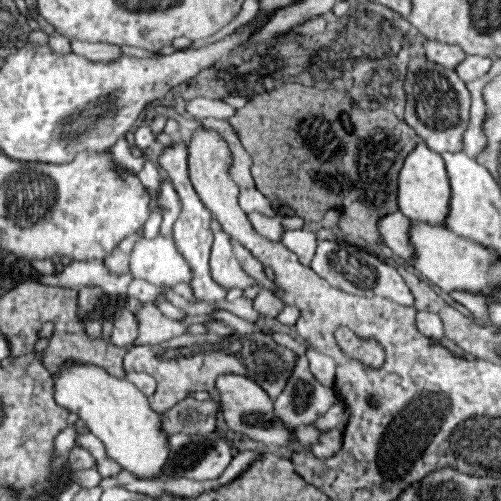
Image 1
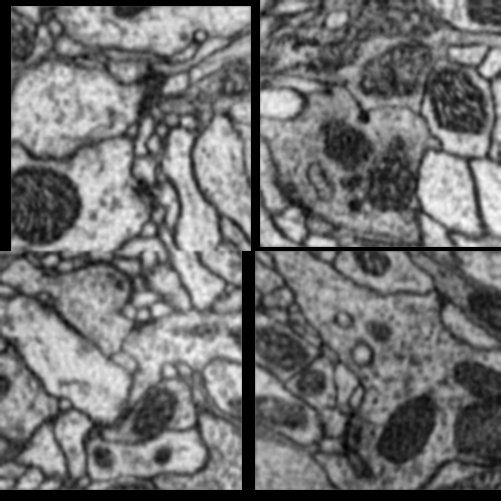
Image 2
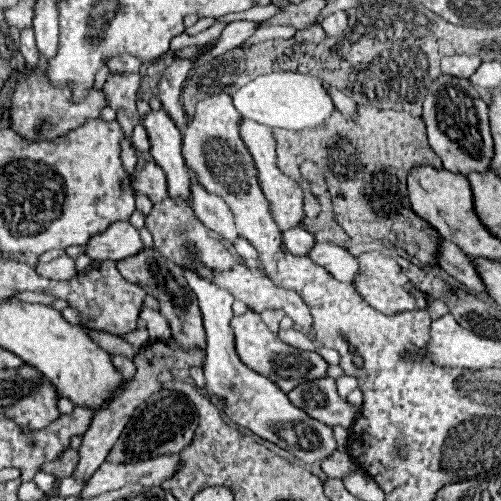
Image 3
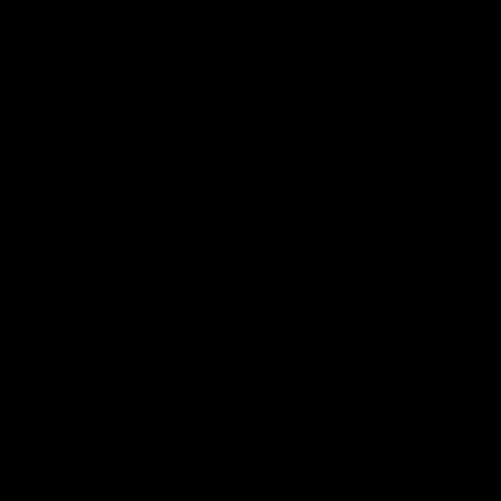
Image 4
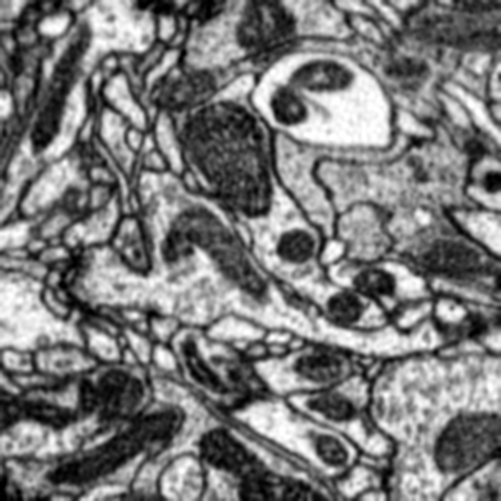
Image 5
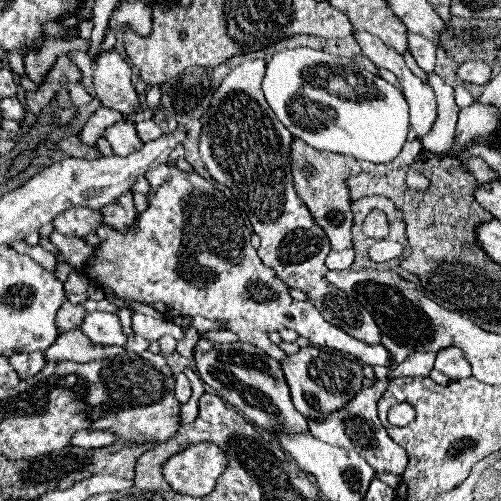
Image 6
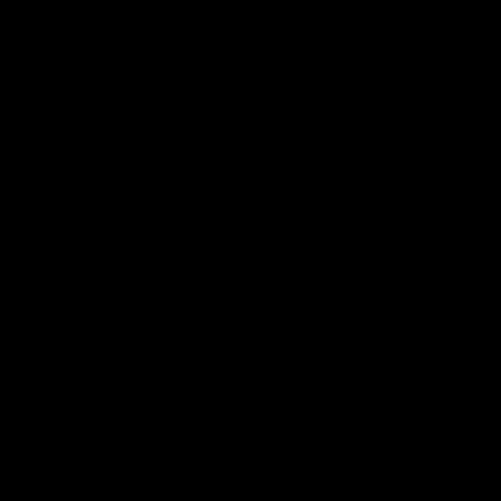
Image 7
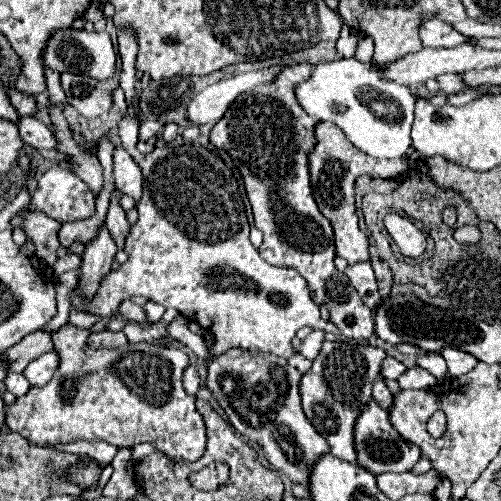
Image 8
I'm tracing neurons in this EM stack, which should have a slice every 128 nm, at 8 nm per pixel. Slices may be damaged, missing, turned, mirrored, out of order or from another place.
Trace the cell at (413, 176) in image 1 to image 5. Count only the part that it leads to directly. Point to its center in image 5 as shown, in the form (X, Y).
(491, 228)

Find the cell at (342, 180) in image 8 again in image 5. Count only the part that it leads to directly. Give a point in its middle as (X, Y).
(294, 162)

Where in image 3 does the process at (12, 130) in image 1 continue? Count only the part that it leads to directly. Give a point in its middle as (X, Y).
(36, 104)

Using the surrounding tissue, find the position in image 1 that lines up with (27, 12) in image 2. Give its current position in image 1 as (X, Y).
(15, 12)

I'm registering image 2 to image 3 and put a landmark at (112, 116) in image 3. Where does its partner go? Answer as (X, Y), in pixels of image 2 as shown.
(123, 121)

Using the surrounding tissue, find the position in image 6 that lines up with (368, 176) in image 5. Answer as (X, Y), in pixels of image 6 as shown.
(367, 179)

